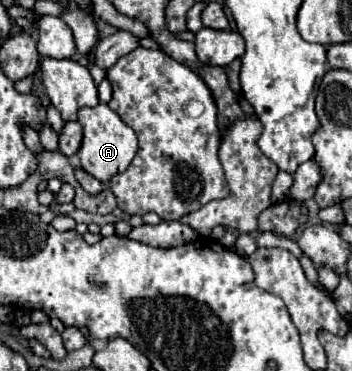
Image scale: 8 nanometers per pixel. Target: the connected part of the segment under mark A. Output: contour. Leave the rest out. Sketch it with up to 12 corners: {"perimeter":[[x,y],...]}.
{"perimeter":[[107,104],[81,110],[81,168],[101,182],[125,172],[135,130]]}

